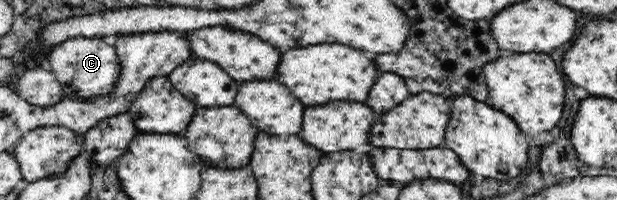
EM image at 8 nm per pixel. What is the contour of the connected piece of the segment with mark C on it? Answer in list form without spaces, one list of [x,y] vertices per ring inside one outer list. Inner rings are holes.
[[[79,37],[59,43],[59,46],[51,49],[49,63],[63,88],[64,95],[69,98],[91,99],[99,94],[106,94],[111,91],[120,74],[115,48],[105,43],[102,38]]]

